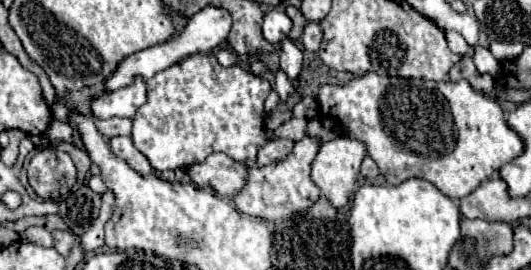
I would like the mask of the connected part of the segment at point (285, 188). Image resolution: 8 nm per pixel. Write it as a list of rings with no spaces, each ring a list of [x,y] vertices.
[[[303,138],[295,144],[291,154],[281,160],[273,162],[263,168],[249,168],[249,180],[247,186],[241,190],[241,194],[235,196],[235,204],[243,214],[257,216],[269,222],[279,222],[291,218],[291,214],[307,210],[315,204],[315,200],[321,196],[321,190],[311,180],[311,162],[319,150],[319,142],[315,138]]]

